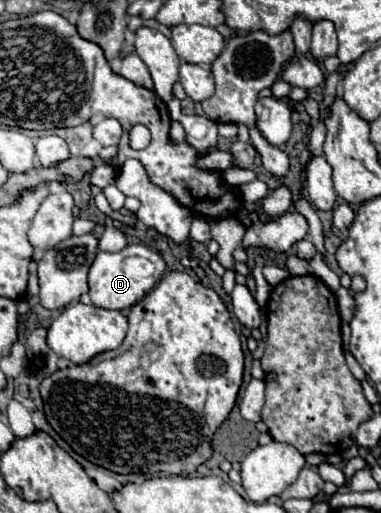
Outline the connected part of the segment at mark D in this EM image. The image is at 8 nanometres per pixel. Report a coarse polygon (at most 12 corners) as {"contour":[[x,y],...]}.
{"contour":[[144,244],[98,252],[90,300],[132,308],[156,286],[164,258]]}

